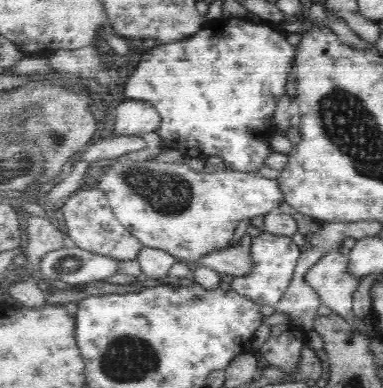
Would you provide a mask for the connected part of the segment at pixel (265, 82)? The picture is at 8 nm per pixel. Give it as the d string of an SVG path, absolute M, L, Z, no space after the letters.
M237 17L219 18L211 23L206 23L199 32L187 36L186 39L179 40L173 43L161 43L153 48L149 48L141 52L141 59L128 82L125 83L124 93L128 99L141 100L151 103L153 107L159 112L162 122L159 129L155 132L159 134L163 140L164 149L181 151L186 158L203 158L209 156L218 156L223 159L222 168L227 170L235 170L239 172L255 172L259 168L266 166L264 164L267 156L271 156L273 152L270 151L269 142L271 135L271 126L267 124L268 119L275 112L279 98L285 93L285 84L289 74L293 72L293 64L295 63L296 50L293 45L287 42L285 32L279 32L272 25L262 23L254 23L251 21Z

